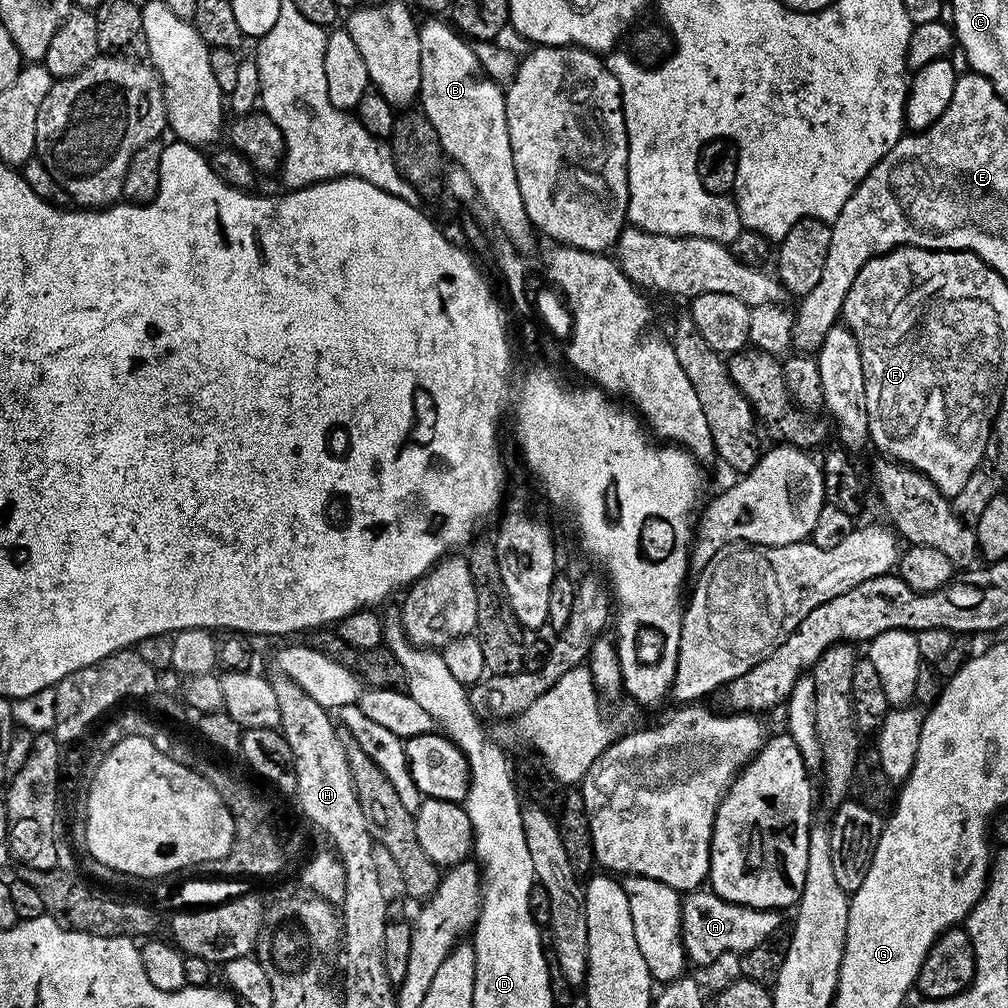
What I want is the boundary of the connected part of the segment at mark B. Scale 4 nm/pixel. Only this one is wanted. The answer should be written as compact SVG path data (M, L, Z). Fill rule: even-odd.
M440 18L428 21L428 25L420 28L422 86L419 107L430 126L438 130L445 157L455 167L470 174L479 203L484 203L485 210L517 244L517 249L528 248L534 229L526 214L526 202L522 202L518 170L514 170L514 146L510 146L505 89L486 78L475 47L451 23L443 24L444 20Z

